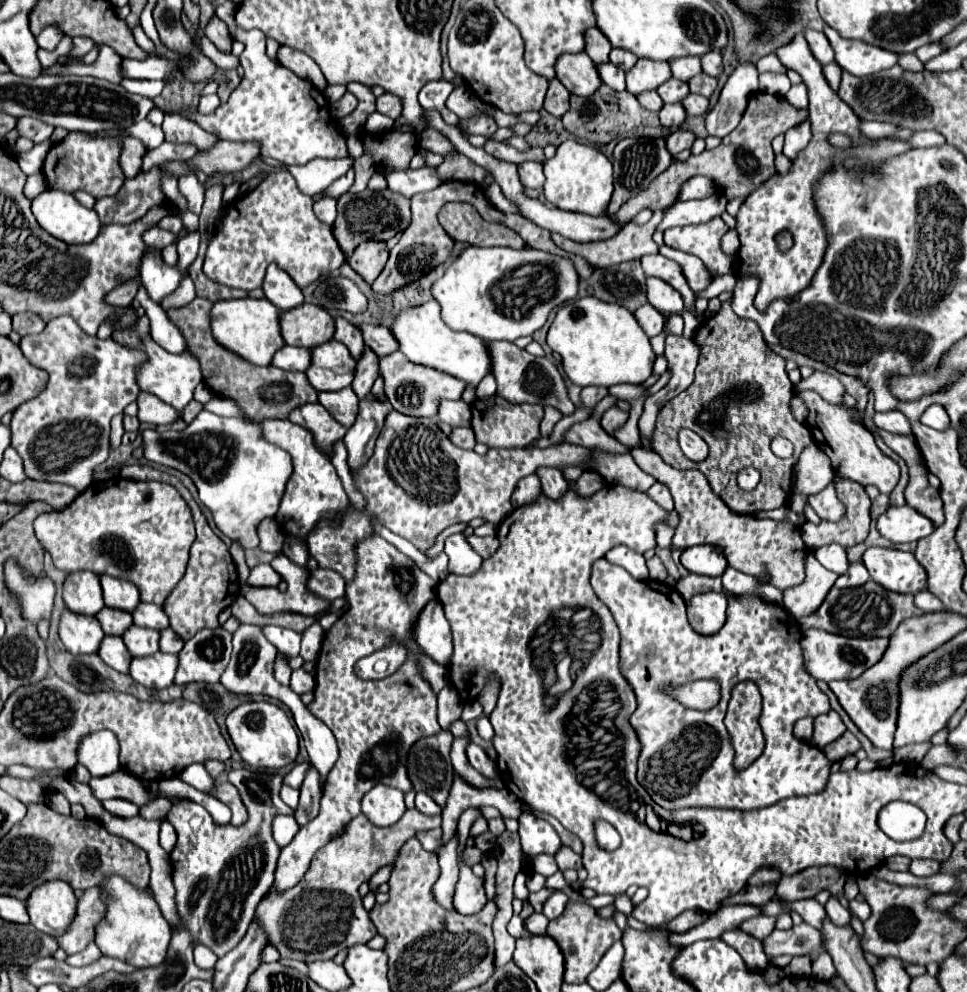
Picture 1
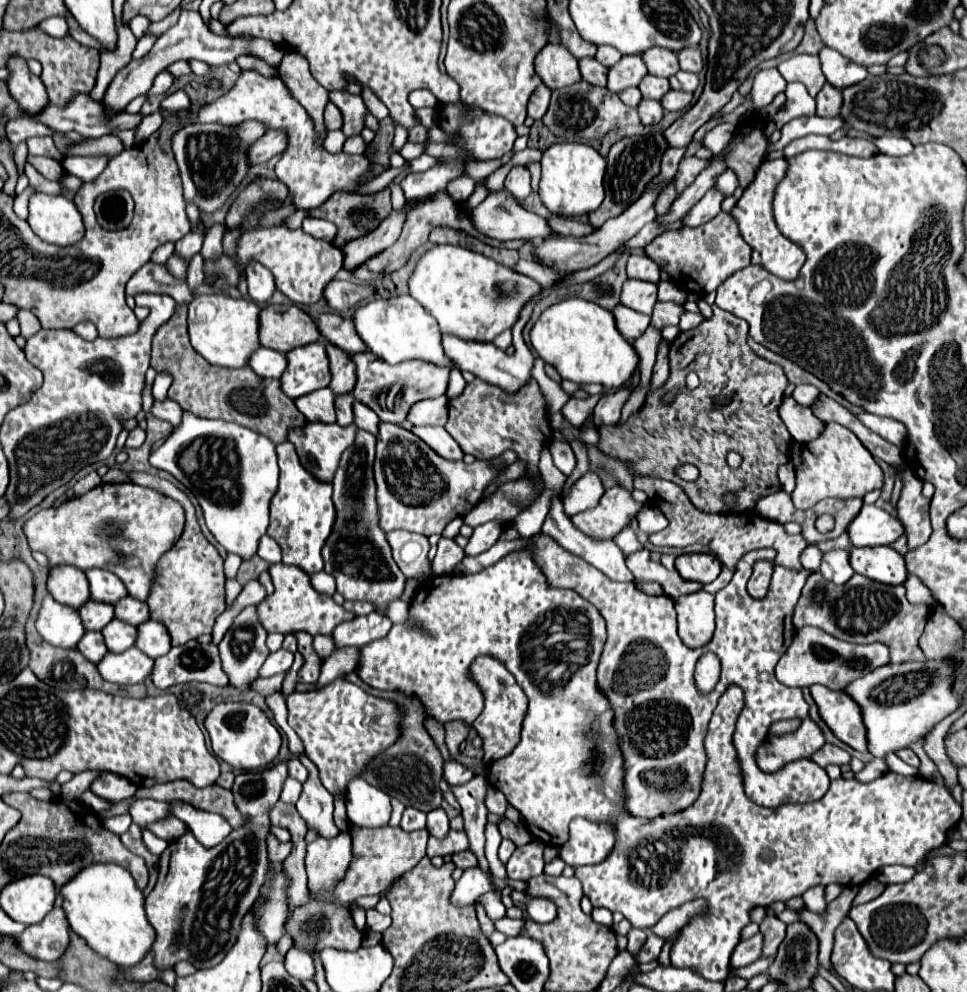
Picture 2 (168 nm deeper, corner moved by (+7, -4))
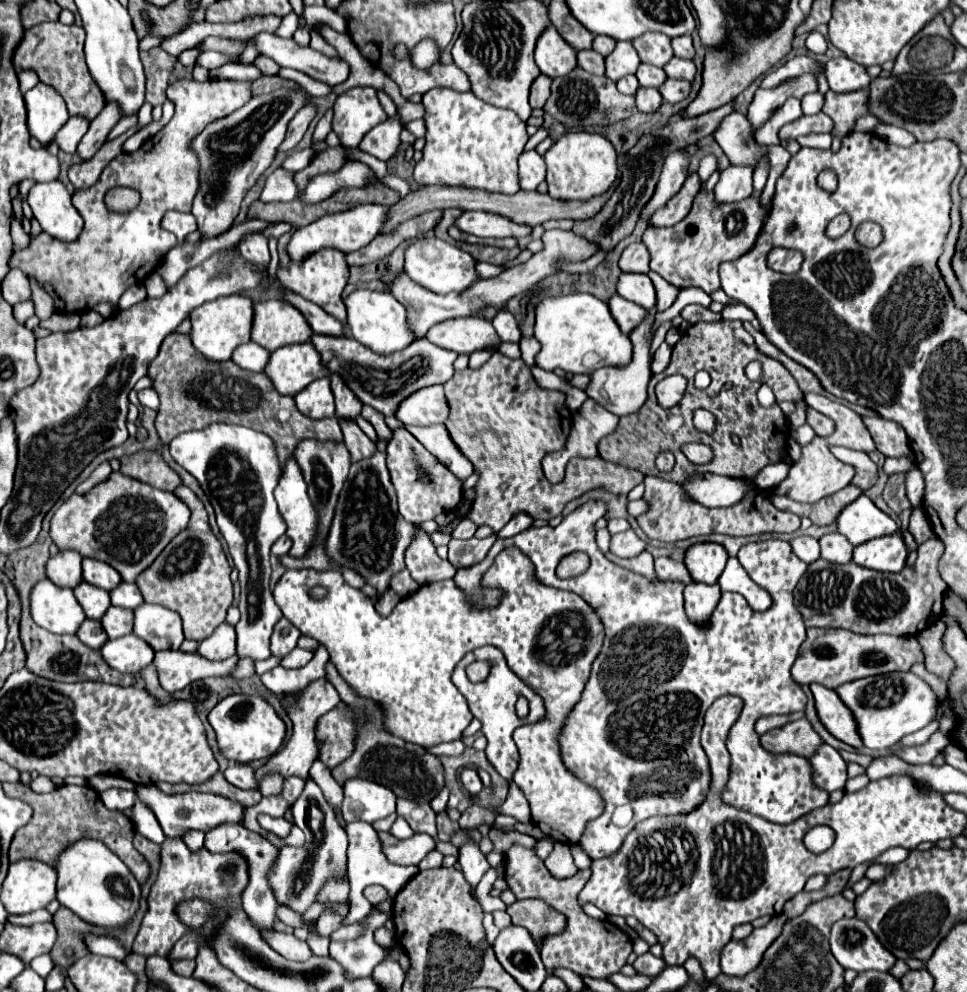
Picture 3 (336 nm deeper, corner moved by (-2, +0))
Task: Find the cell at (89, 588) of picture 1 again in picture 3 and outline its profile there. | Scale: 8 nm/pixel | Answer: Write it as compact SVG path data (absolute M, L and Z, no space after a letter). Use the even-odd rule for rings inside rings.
M60 550L48 558L46 576L58 586L74 588L82 582L82 558L72 550Z

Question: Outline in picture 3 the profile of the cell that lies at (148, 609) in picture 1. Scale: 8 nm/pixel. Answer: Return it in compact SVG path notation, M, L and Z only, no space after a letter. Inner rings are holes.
M124 580L110 592L110 596L112 596L112 604L114 604L114 606L130 608L130 610L134 610L136 606L140 606L140 604L144 602L142 596L140 596L138 586L136 586L136 584L128 584L128 582L124 582Z

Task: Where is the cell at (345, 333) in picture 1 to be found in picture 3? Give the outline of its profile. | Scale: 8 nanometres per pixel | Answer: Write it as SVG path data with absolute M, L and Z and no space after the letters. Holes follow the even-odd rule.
M330 376L332 380L332 394L334 394L334 404L336 404L336 418L342 420L356 420L360 416L362 404L358 398L348 390L348 386L342 382L340 376Z

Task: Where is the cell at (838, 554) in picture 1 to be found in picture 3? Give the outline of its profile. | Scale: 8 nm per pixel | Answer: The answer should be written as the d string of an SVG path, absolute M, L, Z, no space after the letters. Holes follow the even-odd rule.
M810 536L792 538L792 540L790 540L790 546L792 546L792 552L794 552L800 560L814 562L814 560L820 558L820 544L818 544L818 540L814 540L814 538L810 538Z

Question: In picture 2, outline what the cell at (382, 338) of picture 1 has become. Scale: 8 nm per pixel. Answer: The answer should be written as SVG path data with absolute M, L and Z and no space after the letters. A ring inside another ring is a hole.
M321 314L317 326L327 342L351 354L367 352L367 346L363 344L363 340L359 340L359 334L355 332L355 324L351 324L349 318L341 318L339 314Z

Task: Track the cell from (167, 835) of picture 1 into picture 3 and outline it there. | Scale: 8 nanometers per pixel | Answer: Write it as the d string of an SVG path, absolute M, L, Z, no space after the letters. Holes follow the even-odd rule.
M136 796L136 802L134 802L134 808L132 808L132 822L136 826L136 832L140 832L142 836L146 836L148 840L152 840L154 844L162 844L166 840L156 816L150 812L150 808L138 800Z

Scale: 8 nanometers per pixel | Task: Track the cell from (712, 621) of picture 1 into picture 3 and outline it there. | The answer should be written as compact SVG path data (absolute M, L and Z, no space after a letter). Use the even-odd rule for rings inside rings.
M688 584L684 588L684 608L694 624L704 624L720 600L718 584Z

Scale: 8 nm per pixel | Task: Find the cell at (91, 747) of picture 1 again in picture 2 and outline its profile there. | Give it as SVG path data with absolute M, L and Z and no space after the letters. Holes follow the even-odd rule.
M103 770L103 772L93 780L91 790L93 790L97 796L109 800L109 802L121 802L121 800L133 796L135 790L137 790L137 786L131 784L127 778L123 778L123 776L119 776L119 774L113 774L113 772Z

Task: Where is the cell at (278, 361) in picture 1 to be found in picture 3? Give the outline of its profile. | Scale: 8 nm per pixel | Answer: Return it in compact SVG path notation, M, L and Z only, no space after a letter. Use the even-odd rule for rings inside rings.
M248 342L248 344L240 344L240 348L232 352L232 362L248 372L262 372L268 362L268 356L270 356L268 350L264 350L256 342Z

